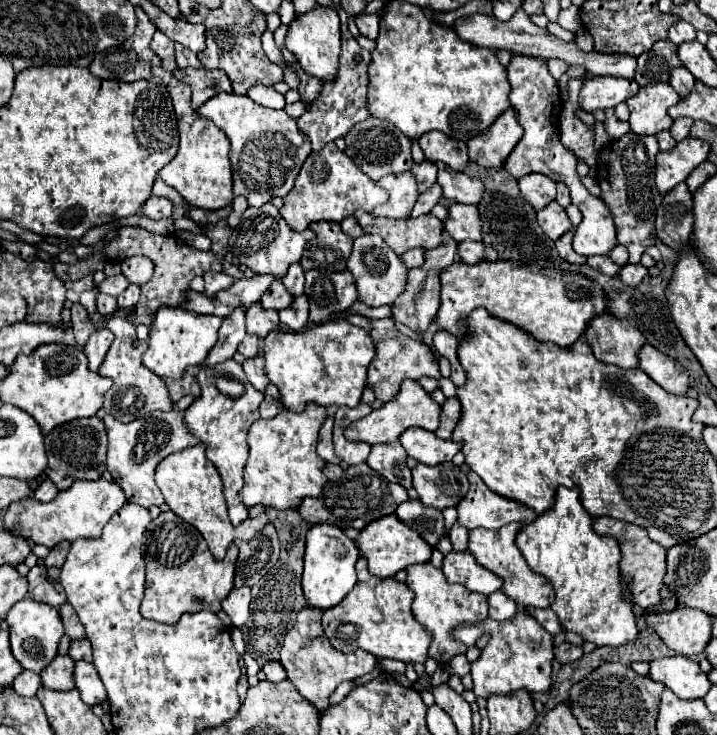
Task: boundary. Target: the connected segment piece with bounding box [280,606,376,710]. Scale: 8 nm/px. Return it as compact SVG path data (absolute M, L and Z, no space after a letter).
M302 608L298 612L294 628L286 634L284 644L280 648L280 664L288 672L288 680L296 686L296 690L310 700L318 710L328 708L328 698L336 690L336 686L344 680L354 680L358 676L364 676L372 672L376 664L376 656L372 656L366 650L356 650L350 654L342 654L336 648L330 646L328 638L324 636L324 630L320 626L322 620L322 610L318 608Z

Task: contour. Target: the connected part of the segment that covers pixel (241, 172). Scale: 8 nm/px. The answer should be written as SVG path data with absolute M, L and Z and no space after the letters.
M222 92L198 108L200 116L210 118L232 142L230 162L234 178L234 196L246 196L248 204L260 208L274 196L286 196L312 152L310 140L298 130L298 124L284 110L258 106L248 96Z

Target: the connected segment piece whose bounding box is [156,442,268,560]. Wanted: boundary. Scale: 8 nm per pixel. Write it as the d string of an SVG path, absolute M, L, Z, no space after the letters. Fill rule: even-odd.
M200 442L196 446L170 454L156 468L156 484L162 490L170 510L182 520L186 520L188 524L192 524L204 536L214 560L222 560L232 542L238 542L238 540L248 542L254 534L258 534L264 528L264 524L268 522L268 516L260 514L258 518L246 518L242 524L232 526L226 514L226 500L222 494L220 474L216 472L216 466L212 466L212 462L206 458L204 452L206 452L206 446Z

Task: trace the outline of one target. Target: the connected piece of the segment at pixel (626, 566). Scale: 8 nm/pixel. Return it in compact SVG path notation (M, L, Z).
M608 516L602 518L594 518L594 530L598 534L604 536L612 536L620 542L622 548L622 560L620 560L620 568L624 576L634 578L630 592L632 592L632 600L642 606L644 610L654 608L660 604L660 590L664 586L664 574L666 574L666 548L658 546L658 542L650 540L646 530L642 530L642 526L630 526L628 522L622 520L614 520Z

